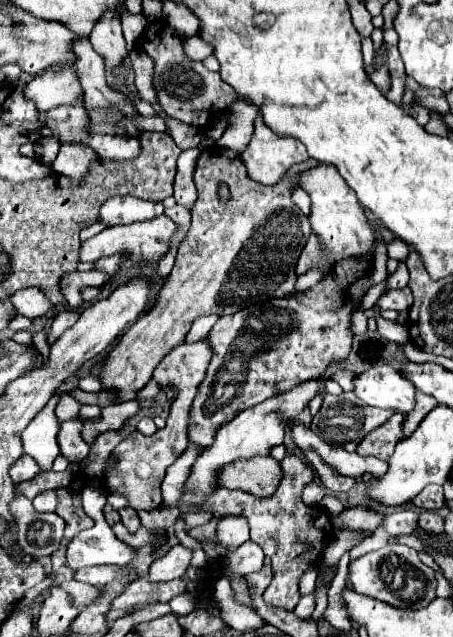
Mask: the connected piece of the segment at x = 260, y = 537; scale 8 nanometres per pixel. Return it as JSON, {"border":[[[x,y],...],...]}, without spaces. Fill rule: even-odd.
{"border":[[[287,454],[287,458],[281,460],[283,468],[283,480],[277,488],[277,492],[269,498],[257,498],[257,496],[247,496],[245,492],[239,490],[227,490],[221,488],[215,494],[211,494],[203,506],[203,510],[209,510],[215,514],[215,518],[199,528],[193,528],[189,532],[191,538],[195,540],[211,540],[215,536],[215,526],[217,520],[225,514],[235,514],[235,516],[245,516],[251,526],[251,540],[257,542],[265,556],[271,558],[273,562],[273,582],[265,590],[263,598],[267,604],[293,610],[301,598],[299,594],[299,576],[307,570],[307,566],[319,562],[323,556],[323,550],[327,544],[333,540],[333,526],[329,516],[319,510],[319,508],[309,508],[301,502],[301,492],[305,484],[313,480],[313,470],[297,456]]]}

